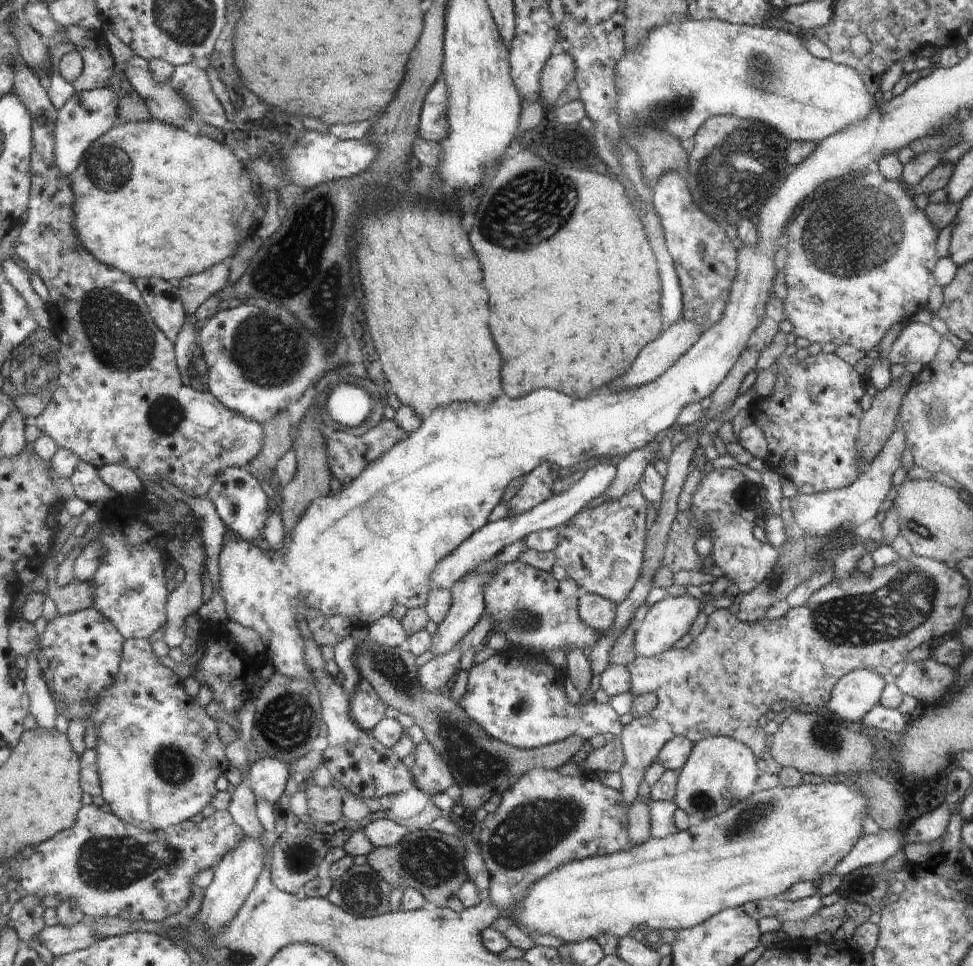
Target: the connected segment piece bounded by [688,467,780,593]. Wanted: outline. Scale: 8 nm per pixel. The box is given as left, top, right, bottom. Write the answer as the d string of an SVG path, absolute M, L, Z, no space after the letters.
M707 468L698 488L692 494L689 516L694 523L705 525L713 542L712 560L734 582L740 591L749 593L757 588L774 569L780 550L769 543L763 544L754 538L753 529L764 517L761 497L752 497L752 492L761 492L757 484L746 481L744 474L734 469Z

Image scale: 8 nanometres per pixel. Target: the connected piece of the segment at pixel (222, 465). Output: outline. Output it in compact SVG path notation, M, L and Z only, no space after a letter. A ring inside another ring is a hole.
M22 56L15 57L17 78L15 81L15 94L24 102L24 105L31 112L35 136L35 152L33 153L33 194L31 197L31 209L29 218L22 225L23 230L16 244L17 254L21 254L29 265L32 272L36 272L45 281L45 284L51 291L51 302L48 305L51 315L52 328L60 340L61 350L59 351L59 362L61 367L61 378L54 401L46 408L46 411L40 416L34 418L33 423L38 429L43 431L50 439L53 439L58 447L75 451L82 461L94 464L100 468L111 463L121 463L126 467L132 468L138 472L142 480L151 480L158 482L159 479L167 479L178 486L184 494L194 497L205 497L215 486L220 474L228 467L242 467L251 462L263 448L263 430L260 424L238 411L232 411L225 406L211 391L200 391L193 387L188 387L182 382L182 374L177 362L177 353L174 342L159 328L159 325L152 317L151 308L147 306L147 300L140 291L135 280L122 270L113 268L108 264L99 262L84 246L81 236L77 230L75 220L77 219L76 208L73 206L75 193L73 192L73 183L70 177L64 177L57 169L55 160L55 131L56 124L59 121L59 110L52 104L48 96L47 85L42 82L36 69L32 69Z

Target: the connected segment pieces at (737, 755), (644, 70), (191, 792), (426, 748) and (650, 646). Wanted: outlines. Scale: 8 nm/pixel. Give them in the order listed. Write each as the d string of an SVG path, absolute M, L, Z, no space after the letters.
M717 735L697 741L686 765L678 772L675 806L686 811L687 815L698 814L701 819L724 813L734 803L749 796L748 792L758 778L756 762L751 748L735 739Z
M690 14L683 21L672 21L666 25L655 27L643 43L633 50L625 50L623 58L620 58L615 67L615 84L617 89L617 115L619 116L619 128L622 134L625 129L633 129L638 133L644 133L647 129L671 134L681 141L695 137L708 120L717 115L736 115L738 118L750 118L757 122L766 123L774 127L784 139L792 141L809 141L822 143L824 140L848 130L849 127L864 121L873 108L873 98L868 92L862 76L854 68L847 65L834 64L830 59L818 60L814 58L798 40L798 36L784 32L784 26L770 25L765 27L736 25L719 19L696 19Z
M126 640L119 676L112 687L103 691L97 702L97 707L92 716L93 722L89 724L94 724L99 737L99 746L96 750L99 755L98 769L103 783L103 798L112 807L113 813L118 815L119 818L126 819L127 822L135 823L152 831L158 831L169 828L170 826L180 825L182 822L194 818L199 812L204 812L206 806L212 805L212 802L218 796L218 792L220 792L218 790L220 776L226 775L228 770L230 770L230 766L232 766L231 759L228 757L229 745L220 736L220 724L212 718L210 712L204 706L198 704L198 698L188 694L184 680L178 674L175 674L172 668L167 668L166 664L162 662L162 658L156 656L154 646L152 646L150 640Z
M426 740L416 745L415 750L416 764L410 769L412 775L413 786L417 787L421 792L432 798L435 793L442 793L446 788L454 786L454 776L451 774L450 768L446 764L446 760L434 750L430 743Z
M686 593L679 598L666 598L650 607L644 620L635 625L633 648L636 656L656 657L658 654L666 653L668 648L672 648L690 630L690 624L700 612L700 603L699 600Z

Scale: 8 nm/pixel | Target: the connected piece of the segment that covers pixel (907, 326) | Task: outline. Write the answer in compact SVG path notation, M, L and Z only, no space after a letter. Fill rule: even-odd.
M910 321L904 324L900 337L893 342L886 357L890 363L917 361L928 365L934 363L941 340L942 336L930 325Z

